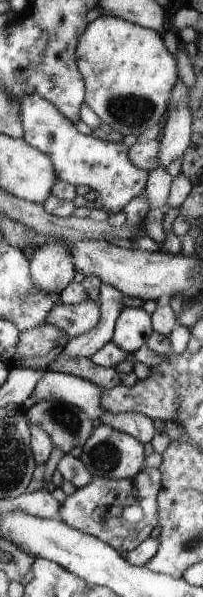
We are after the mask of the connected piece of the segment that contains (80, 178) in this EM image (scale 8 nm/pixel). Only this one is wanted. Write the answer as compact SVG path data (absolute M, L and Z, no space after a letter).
M36 91L24 95L22 103L23 141L52 159L58 180L74 186L84 185L96 191L93 207L105 210L108 214L116 214L144 192L149 172L138 169L130 162L129 147L122 141L109 143L94 139L92 135L83 135L65 115L58 113L56 105L40 97Z

